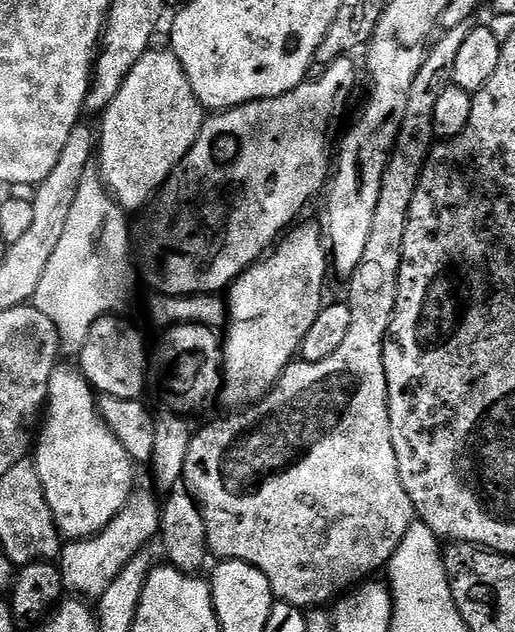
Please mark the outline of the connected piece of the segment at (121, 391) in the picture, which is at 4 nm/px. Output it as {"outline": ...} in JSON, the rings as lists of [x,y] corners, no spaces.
{"outline":[[[102,315],[94,321],[79,353],[79,367],[82,375],[98,393],[135,400],[142,395],[145,384],[147,388],[147,348],[145,352],[140,330],[120,320],[119,316]]]}

